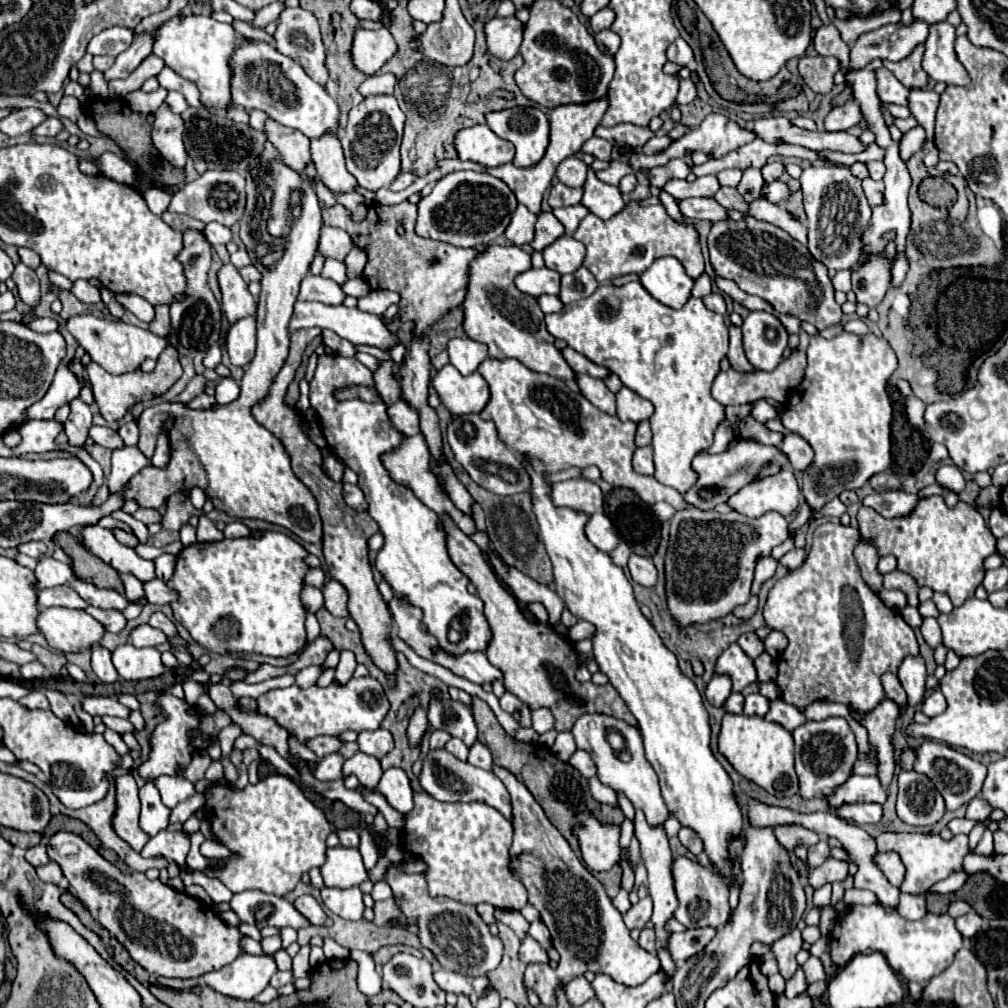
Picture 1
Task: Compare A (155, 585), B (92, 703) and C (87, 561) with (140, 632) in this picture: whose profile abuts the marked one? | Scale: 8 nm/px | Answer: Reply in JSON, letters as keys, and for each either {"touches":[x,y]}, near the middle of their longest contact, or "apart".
{"A":"apart","B":"apart","C":"apart"}

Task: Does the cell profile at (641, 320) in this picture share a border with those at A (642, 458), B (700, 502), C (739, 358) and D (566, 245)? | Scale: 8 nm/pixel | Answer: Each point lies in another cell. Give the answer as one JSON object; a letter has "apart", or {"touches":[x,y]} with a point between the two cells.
{"A":{"touches":[652,459]},"B":{"touches":[695,474]},"C":{"touches":[728,339]},"D":"apart"}

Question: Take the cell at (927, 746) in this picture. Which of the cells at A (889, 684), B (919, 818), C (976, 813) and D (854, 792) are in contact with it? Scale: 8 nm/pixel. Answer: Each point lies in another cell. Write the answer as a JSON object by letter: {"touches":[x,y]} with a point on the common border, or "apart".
{"A":"apart","B":{"touches":[935,787]},"C":{"touches":[973,798]},"D":"apart"}

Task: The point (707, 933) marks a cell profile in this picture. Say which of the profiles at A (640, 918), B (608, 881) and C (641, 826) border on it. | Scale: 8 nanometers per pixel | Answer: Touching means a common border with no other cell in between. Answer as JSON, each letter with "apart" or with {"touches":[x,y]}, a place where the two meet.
{"A":"apart","B":"apart","C":{"touches":[668,952]}}

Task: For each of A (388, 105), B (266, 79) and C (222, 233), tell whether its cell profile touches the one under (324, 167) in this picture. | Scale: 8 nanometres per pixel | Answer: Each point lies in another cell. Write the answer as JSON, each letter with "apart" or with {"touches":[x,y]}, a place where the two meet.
{"A":{"touches":[344,159]},"B":{"touches":[323,134]},"C":"apart"}

